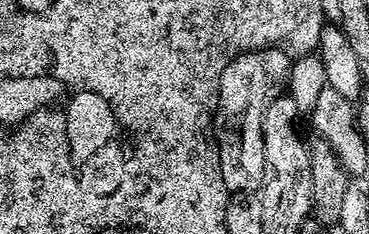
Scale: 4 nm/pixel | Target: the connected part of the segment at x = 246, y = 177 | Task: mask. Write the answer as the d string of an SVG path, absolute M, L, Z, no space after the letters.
M284 48L253 49L249 53L240 53L231 63L227 63L219 79L217 107L213 114L213 137L217 140L221 178L230 194L256 190L267 176L263 151L263 115L271 95L280 94L286 88L290 64L291 58Z

